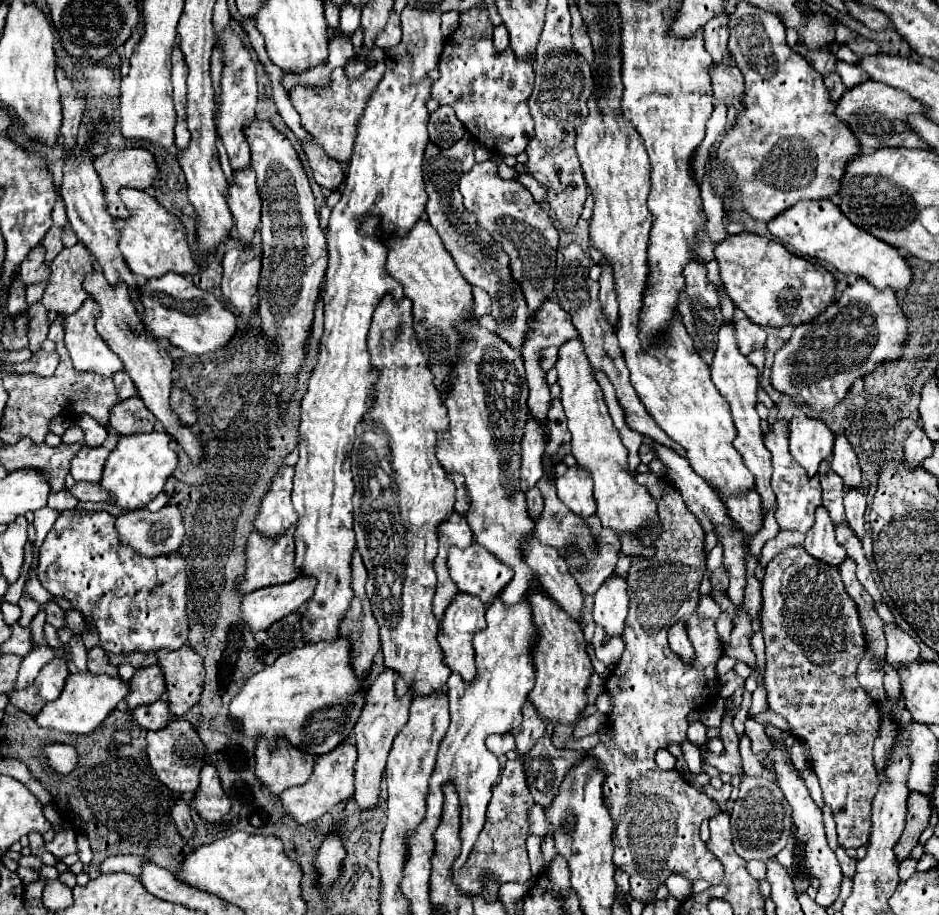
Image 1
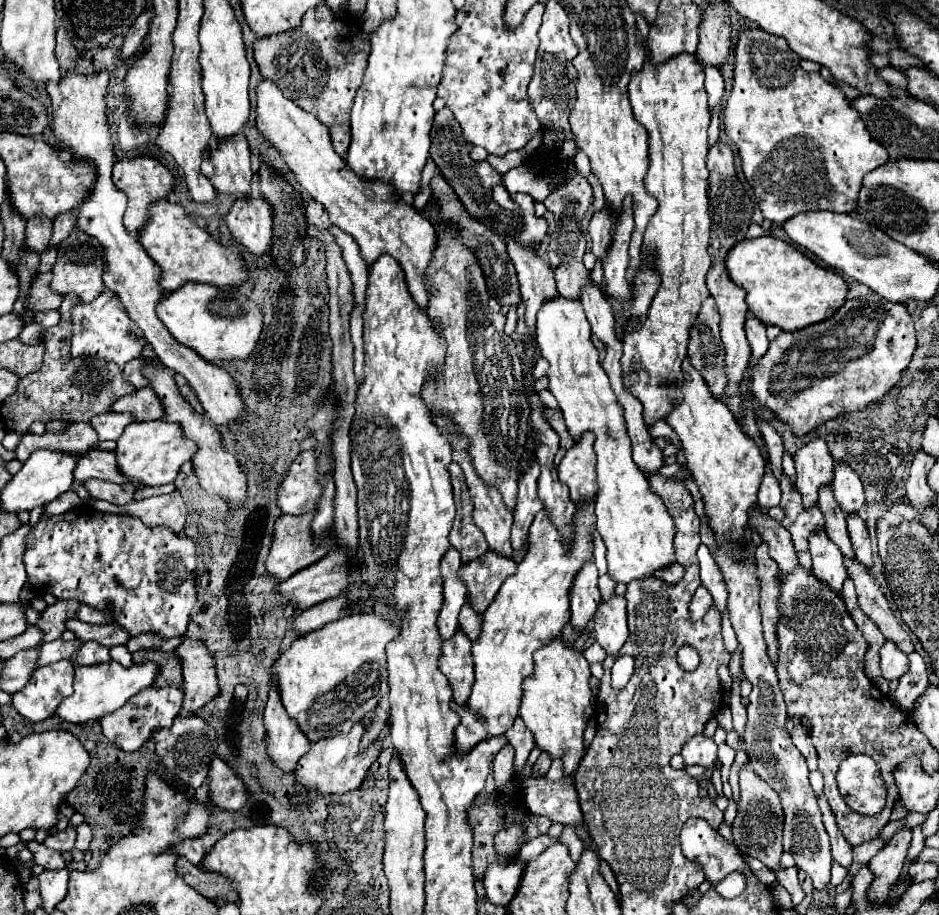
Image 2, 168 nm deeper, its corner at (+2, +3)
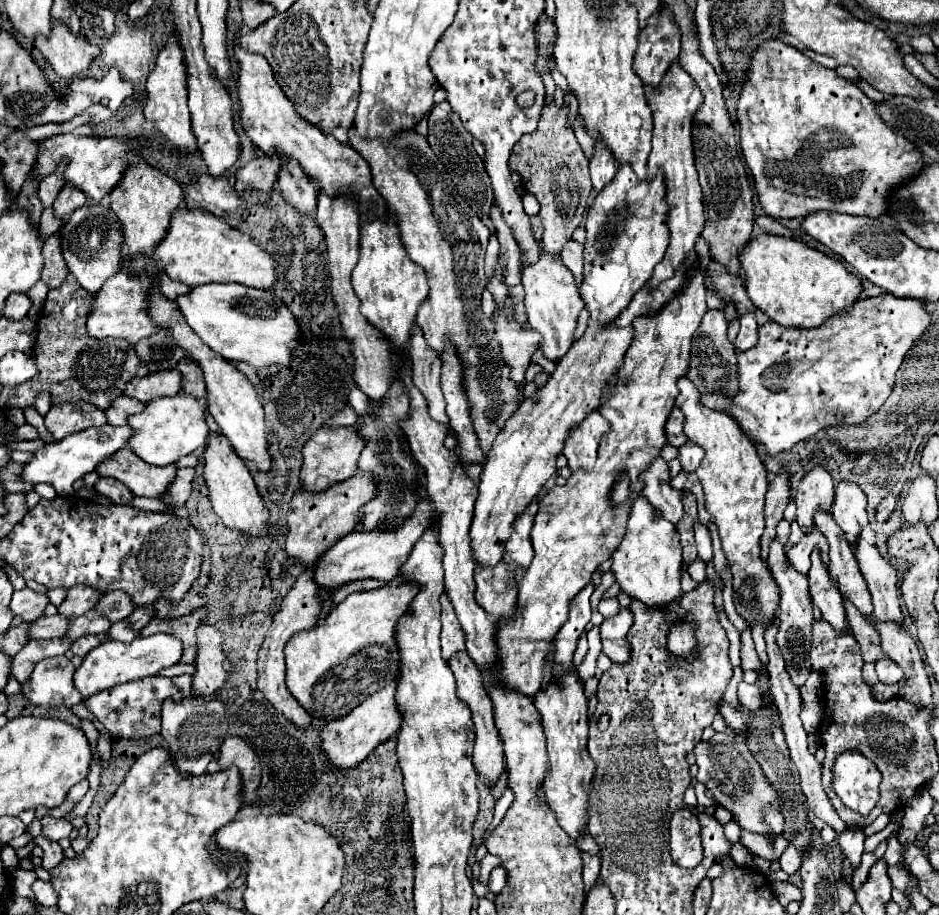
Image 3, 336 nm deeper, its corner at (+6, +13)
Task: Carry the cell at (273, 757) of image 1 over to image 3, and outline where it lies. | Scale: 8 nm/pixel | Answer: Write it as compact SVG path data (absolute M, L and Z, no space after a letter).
M309 566L293 584L293 588L289 590L289 594L283 598L279 612L273 618L273 624L265 636L265 642L259 650L259 658L257 658L257 672L259 672L259 682L257 688L265 694L265 698L279 710L283 712L289 720L293 720L297 726L309 726L311 724L311 716L307 714L307 710L303 710L303 706L293 698L293 694L289 692L287 684L285 684L285 646L287 640L291 638L291 634L299 634L303 630L313 630L313 626L317 626L317 616L321 612L321 600L323 600L323 588L315 582L313 574L315 574L315 566Z

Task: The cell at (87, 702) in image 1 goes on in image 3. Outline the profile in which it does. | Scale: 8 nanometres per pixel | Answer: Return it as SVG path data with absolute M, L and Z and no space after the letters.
M153 634L153 636L135 636L131 644L123 642L103 642L101 646L93 648L85 658L83 664L77 668L73 680L75 688L81 692L83 698L89 698L101 690L111 690L117 684L133 682L145 676L155 676L159 670L175 666L181 660L183 642L169 634Z

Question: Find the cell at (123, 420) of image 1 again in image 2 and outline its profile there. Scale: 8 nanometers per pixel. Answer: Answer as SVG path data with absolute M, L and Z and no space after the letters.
M149 386L123 396L121 400L117 400L113 404L111 410L113 412L129 412L135 422L151 422L151 420L163 418L163 406Z

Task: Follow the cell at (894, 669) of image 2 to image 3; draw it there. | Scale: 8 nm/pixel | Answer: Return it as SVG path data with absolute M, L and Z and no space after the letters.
M889 658L877 660L875 668L879 674L879 682L883 682L883 684L899 684L903 680L903 670Z

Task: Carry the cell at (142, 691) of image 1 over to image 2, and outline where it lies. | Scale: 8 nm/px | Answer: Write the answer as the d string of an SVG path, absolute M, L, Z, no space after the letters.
M141 650L133 654L135 664L143 664L145 660L155 660L159 664L159 674L157 674L157 680L153 682L155 688L181 686L181 662L175 656L175 652L165 654L159 650Z

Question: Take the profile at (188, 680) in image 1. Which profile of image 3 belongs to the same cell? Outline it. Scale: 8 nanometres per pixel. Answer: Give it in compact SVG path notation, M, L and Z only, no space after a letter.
M201 624L197 628L197 670L193 674L193 694L211 696L215 694L229 676L229 670L223 666L227 656L223 650L223 636L215 626Z

